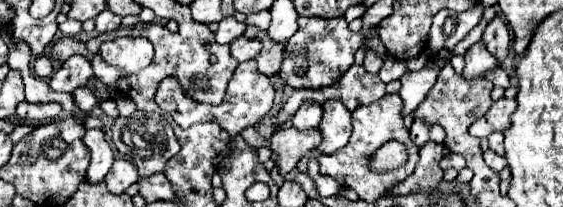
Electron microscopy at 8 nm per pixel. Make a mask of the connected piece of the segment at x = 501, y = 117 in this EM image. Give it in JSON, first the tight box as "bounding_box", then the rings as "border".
{"bounding_box":[469,98,517,138],"border":[[[507,98],[497,100],[483,118],[471,124],[469,134],[475,138],[487,138],[493,132],[507,132],[511,126],[511,114],[515,112],[515,108],[517,108],[515,100],[507,100]]]}

